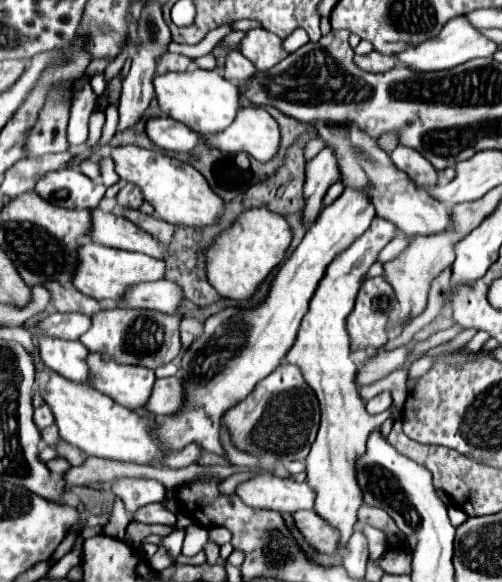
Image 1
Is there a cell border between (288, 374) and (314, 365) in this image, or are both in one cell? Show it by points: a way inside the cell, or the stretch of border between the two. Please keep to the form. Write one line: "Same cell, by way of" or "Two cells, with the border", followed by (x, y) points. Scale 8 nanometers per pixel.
Two cells, with the border (284, 361), (300, 368), (306, 383), (314, 390), (320, 406), (321, 421), (316, 440), (310, 451)

